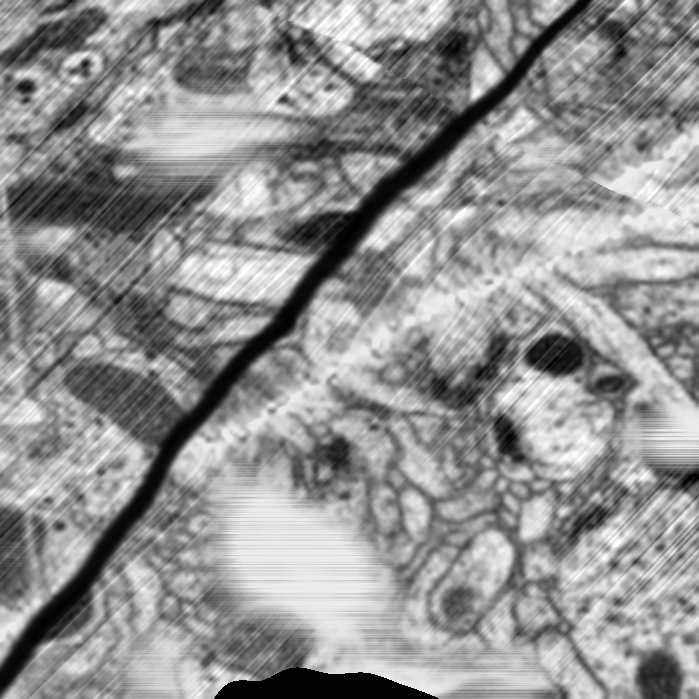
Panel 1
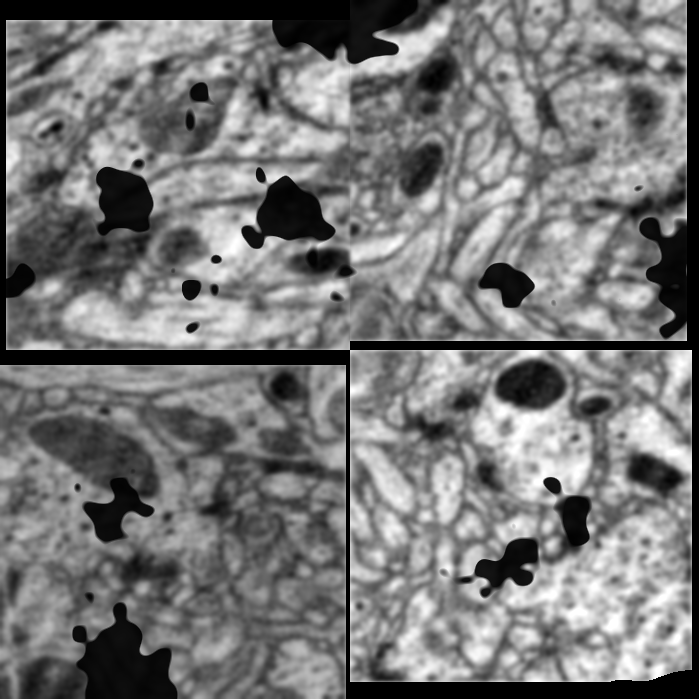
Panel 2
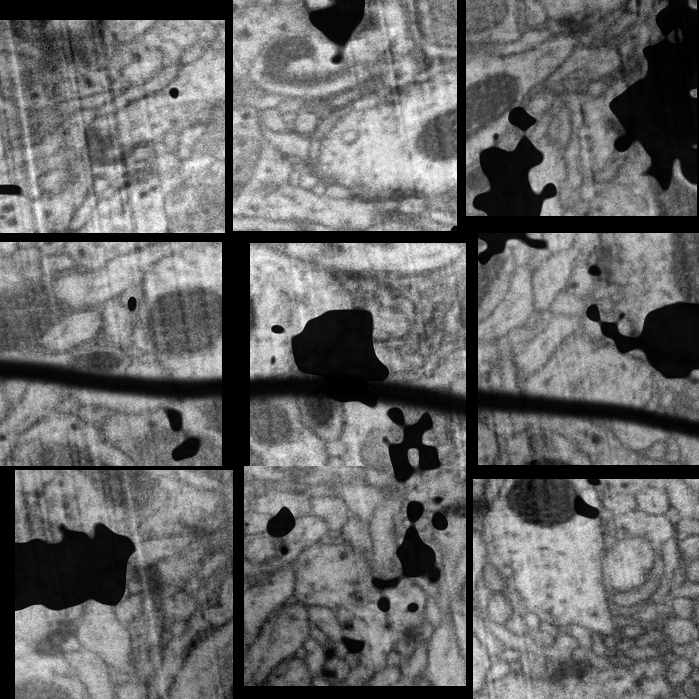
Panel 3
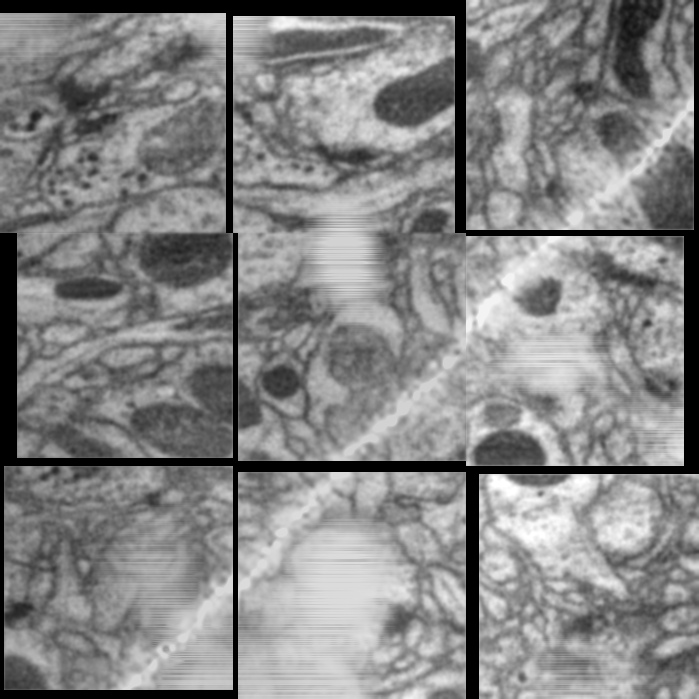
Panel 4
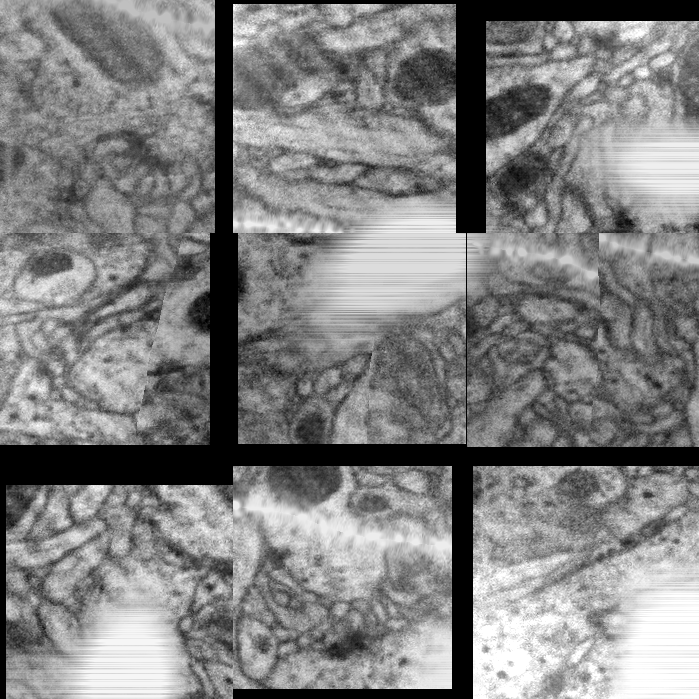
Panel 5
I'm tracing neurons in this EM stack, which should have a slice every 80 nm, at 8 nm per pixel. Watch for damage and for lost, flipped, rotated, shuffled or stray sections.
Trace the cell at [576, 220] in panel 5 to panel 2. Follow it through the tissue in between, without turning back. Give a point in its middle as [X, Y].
[482, 146]

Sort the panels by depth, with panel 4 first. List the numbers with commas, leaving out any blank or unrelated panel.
4, 3, 5, 2, 1

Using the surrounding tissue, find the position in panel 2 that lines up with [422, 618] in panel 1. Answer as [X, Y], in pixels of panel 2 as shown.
[410, 651]

